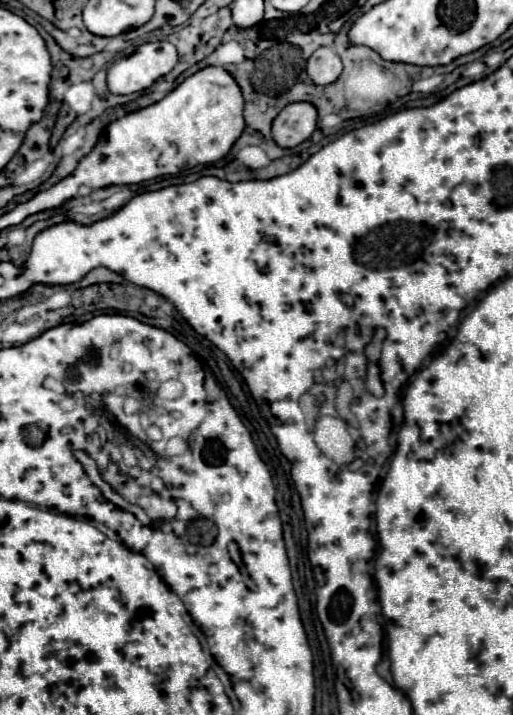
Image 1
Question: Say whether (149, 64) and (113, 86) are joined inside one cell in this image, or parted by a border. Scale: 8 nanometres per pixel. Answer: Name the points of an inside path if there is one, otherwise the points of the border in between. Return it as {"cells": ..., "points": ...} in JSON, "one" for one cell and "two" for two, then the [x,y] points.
{"cells":"one","points":[[135,67]]}

